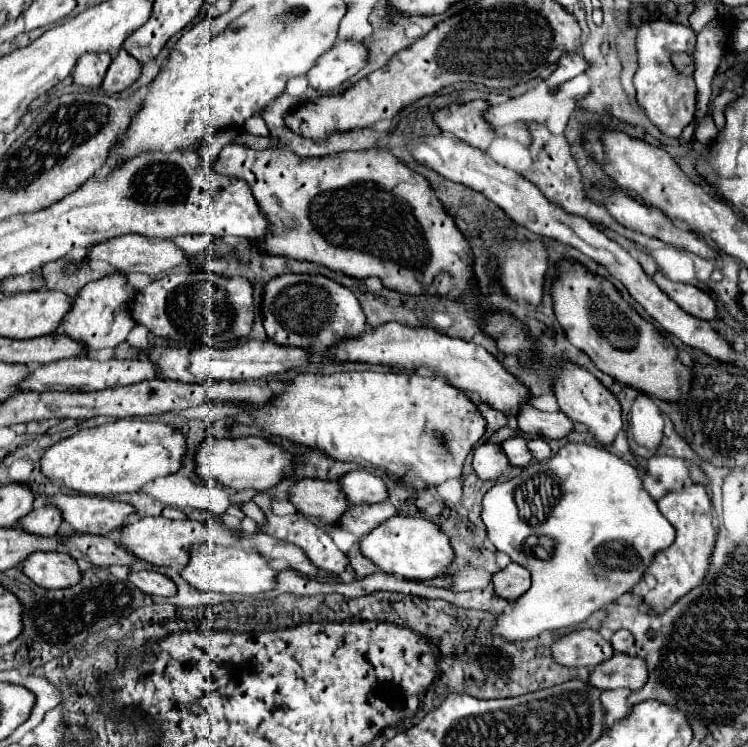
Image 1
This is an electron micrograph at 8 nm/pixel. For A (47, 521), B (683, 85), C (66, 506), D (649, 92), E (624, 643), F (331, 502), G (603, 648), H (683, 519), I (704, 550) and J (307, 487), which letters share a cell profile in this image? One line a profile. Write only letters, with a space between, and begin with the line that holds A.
A
B D
C
E
F J
G
H I

